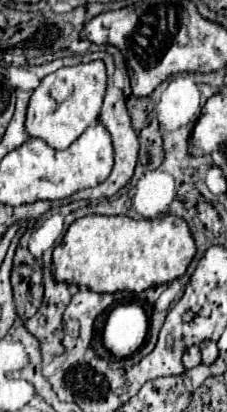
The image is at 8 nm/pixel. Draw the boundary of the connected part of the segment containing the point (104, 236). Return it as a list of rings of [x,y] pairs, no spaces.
[[[86,215],[70,225],[60,245],[54,249],[54,279],[62,283],[76,283],[98,293],[132,291],[140,293],[154,285],[172,283],[182,277],[196,255],[196,241],[188,223],[176,215],[162,215],[158,219],[132,219],[132,217],[106,217]]]

